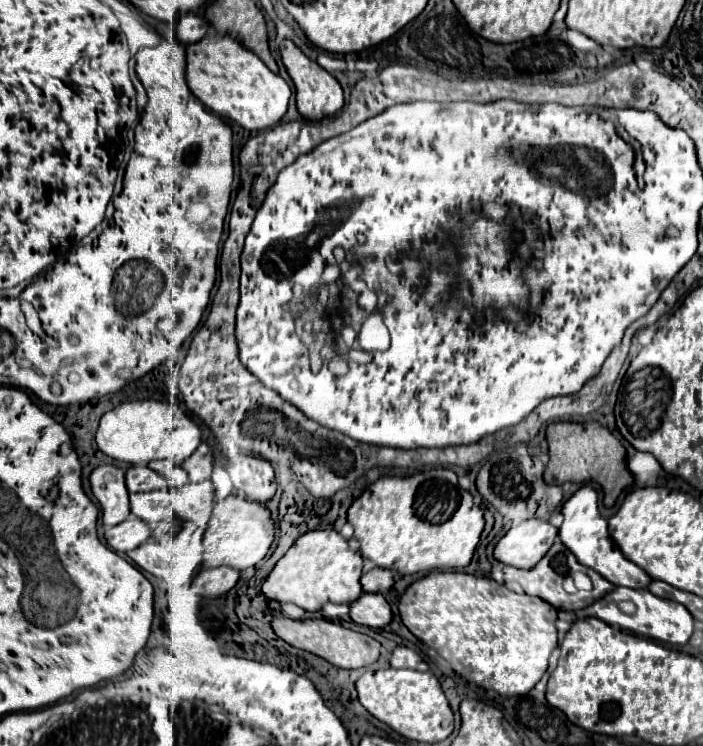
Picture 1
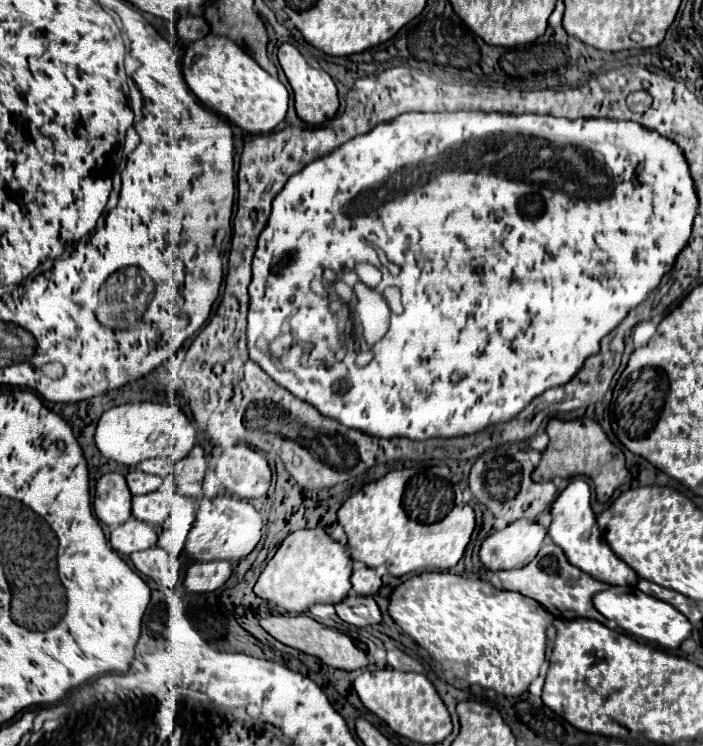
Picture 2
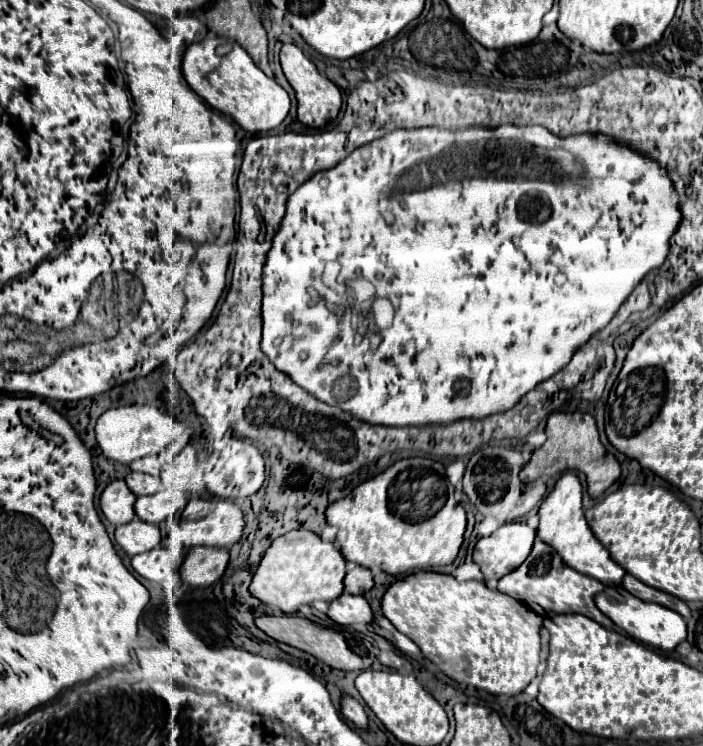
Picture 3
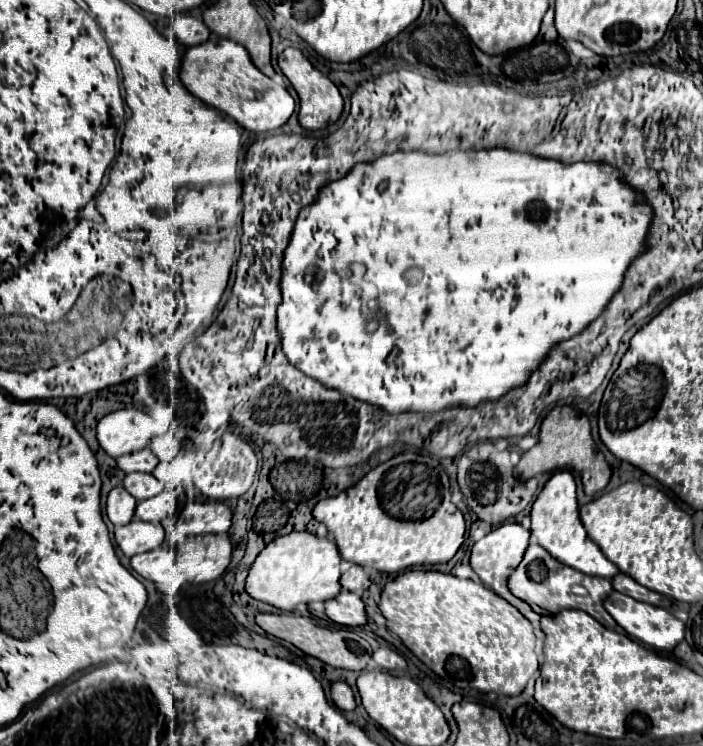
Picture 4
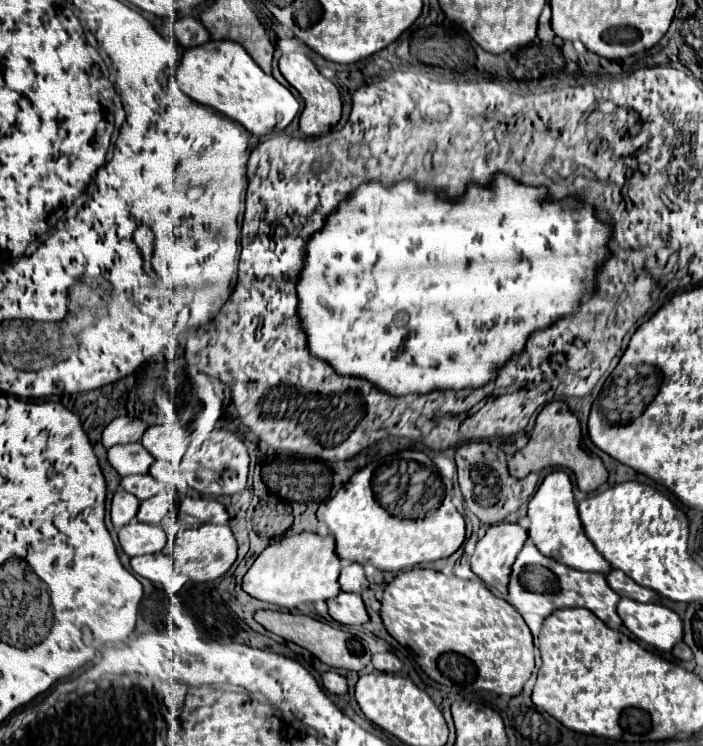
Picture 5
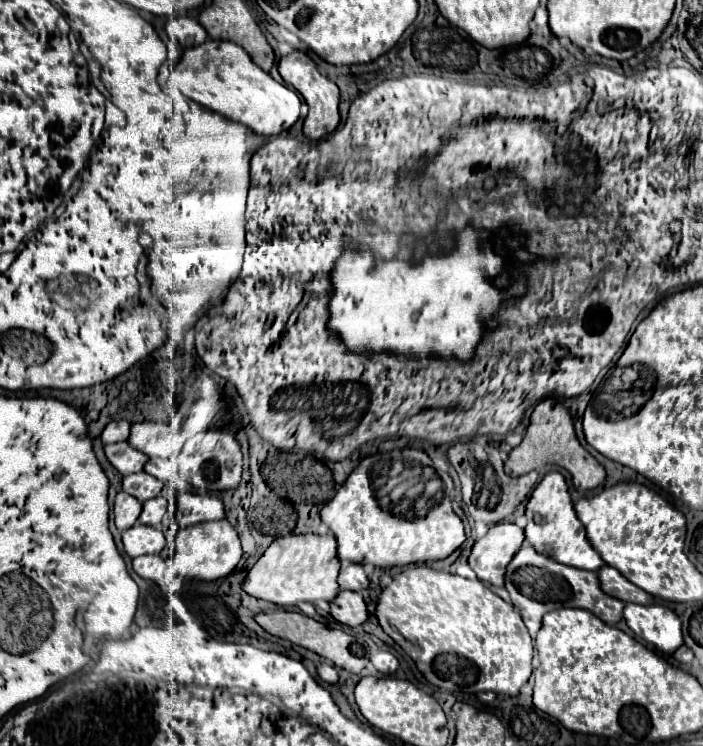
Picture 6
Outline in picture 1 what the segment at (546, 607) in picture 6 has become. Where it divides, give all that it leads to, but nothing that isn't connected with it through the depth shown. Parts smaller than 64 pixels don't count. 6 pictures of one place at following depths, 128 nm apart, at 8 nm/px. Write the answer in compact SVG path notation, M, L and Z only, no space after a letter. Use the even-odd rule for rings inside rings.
M558 538L554 540L554 546L546 552L546 556L544 556L534 568L530 568L530 570L520 570L520 568L514 568L514 566L502 566L502 570L504 570L504 574L506 574L506 580L518 582L518 584L526 590L526 594L538 596L538 598L546 600L546 602L548 602L550 606L554 606L556 610L580 610L580 608L586 608L586 606L594 604L596 600L600 600L600 596L606 596L606 594L614 588L614 586L612 586L608 580L604 580L598 572L594 572L594 570L588 568L588 566L582 566L582 564L576 560L576 556L572 556L572 552L570 552ZM570 572L584 572L584 574L588 574L588 576L592 578L592 584L594 584L592 592L574 592L574 594L568 594L568 592L562 588L562 582L564 582L564 578L566 578Z

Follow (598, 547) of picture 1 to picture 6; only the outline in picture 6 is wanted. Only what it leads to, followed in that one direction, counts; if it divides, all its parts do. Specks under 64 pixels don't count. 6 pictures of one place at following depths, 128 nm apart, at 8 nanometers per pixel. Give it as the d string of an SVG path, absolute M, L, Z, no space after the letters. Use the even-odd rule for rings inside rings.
M548 472L542 478L542 482L534 488L526 504L526 518L528 518L528 524L524 532L526 532L526 538L532 542L532 546L536 548L536 552L560 564L582 568L582 570L600 570L604 566L604 560L586 538L586 530L578 520L572 498L568 494L568 484L560 472Z

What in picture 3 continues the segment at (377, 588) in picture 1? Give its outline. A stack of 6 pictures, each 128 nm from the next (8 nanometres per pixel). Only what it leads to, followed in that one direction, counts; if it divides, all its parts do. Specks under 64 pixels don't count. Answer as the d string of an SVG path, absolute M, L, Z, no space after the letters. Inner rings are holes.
M354 566L344 578L344 586L346 586L346 592L350 592L350 594L364 594L364 592L372 590L372 586L374 586L372 572L368 568Z

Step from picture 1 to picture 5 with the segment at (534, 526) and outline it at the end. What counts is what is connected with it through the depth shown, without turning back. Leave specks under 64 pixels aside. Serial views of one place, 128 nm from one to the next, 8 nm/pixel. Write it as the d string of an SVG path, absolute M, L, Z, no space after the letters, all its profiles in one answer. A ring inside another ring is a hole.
M494 524L478 540L472 554L472 572L484 580L484 584L496 588L502 596L508 594L508 580L512 564L524 546L528 532L520 524Z

